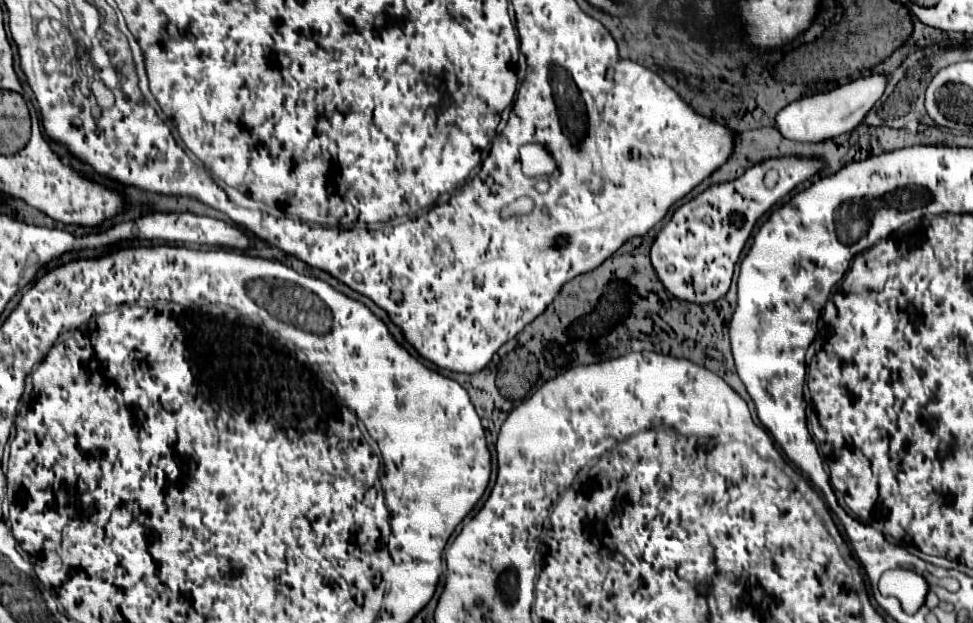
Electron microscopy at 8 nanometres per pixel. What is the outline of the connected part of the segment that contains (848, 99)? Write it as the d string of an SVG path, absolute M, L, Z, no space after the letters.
M870 75L860 77L856 81L850 81L846 85L840 85L826 93L816 93L804 99L798 99L790 105L786 105L776 115L776 127L784 139L800 141L800 143L820 143L826 139L834 139L838 135L844 135L862 121L862 117L874 107L874 103L882 97L888 77L886 75Z

